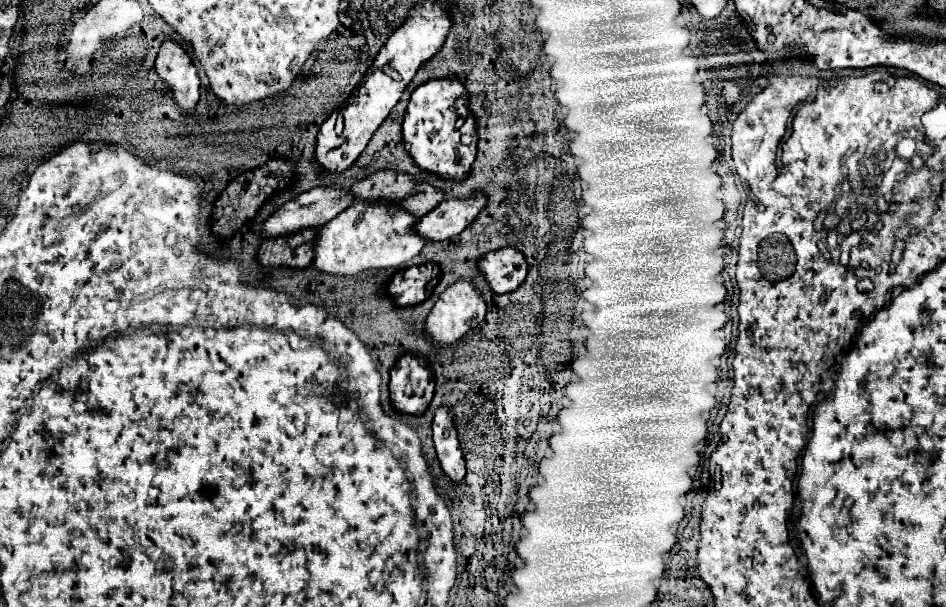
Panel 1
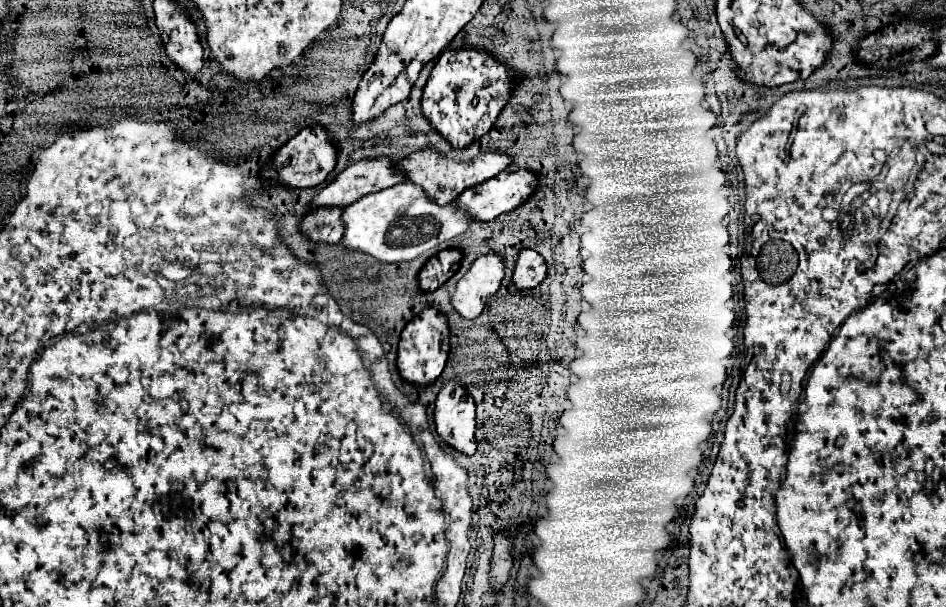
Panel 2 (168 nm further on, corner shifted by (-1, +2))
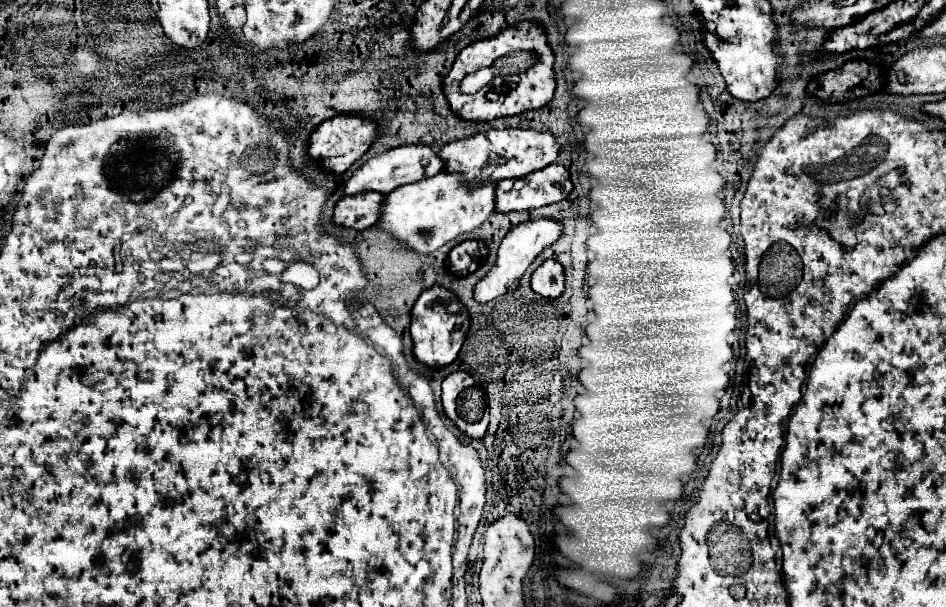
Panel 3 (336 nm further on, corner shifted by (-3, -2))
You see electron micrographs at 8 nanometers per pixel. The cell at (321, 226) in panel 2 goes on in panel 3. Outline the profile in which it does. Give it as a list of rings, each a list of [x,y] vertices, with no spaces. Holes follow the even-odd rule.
[[[361,192],[355,196],[345,196],[337,202],[333,210],[333,222],[337,226],[349,224],[349,228],[361,232],[371,228],[379,218],[379,204],[383,194],[379,192]]]

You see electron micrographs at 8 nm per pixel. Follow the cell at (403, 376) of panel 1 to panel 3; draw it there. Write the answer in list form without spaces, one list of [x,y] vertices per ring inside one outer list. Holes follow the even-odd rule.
[[[441,286],[429,288],[419,296],[411,312],[411,340],[415,360],[433,370],[449,366],[457,358],[467,330],[469,314],[463,308],[463,304],[459,304],[459,300],[455,300],[455,296],[451,296],[451,292],[447,292]]]

